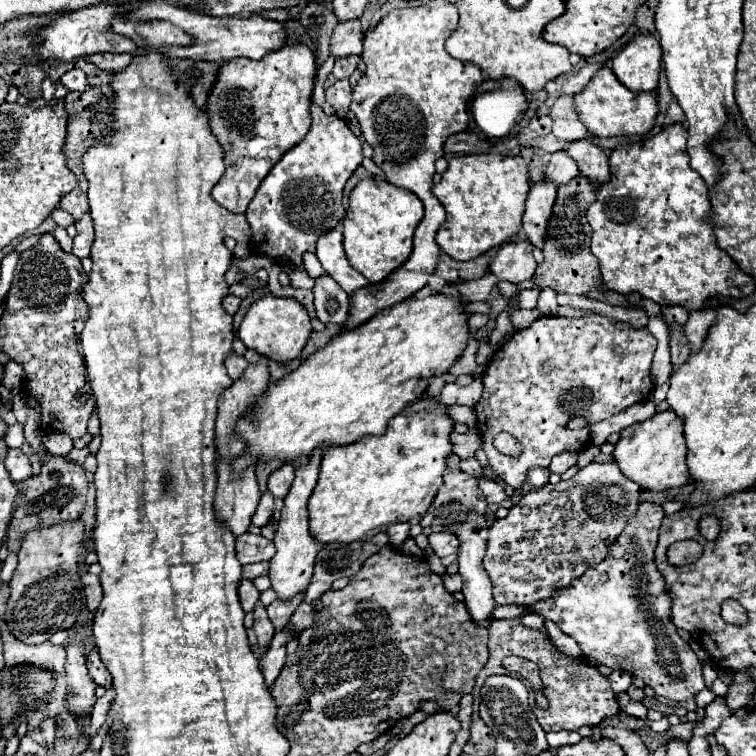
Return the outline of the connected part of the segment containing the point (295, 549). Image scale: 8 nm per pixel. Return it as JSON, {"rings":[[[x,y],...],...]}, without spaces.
{"rings":[[[316,448],[316,452],[312,452],[310,462],[306,466],[296,468],[296,478],[292,482],[290,492],[284,498],[284,508],[282,508],[282,518],[278,522],[278,530],[274,536],[274,544],[276,544],[276,554],[270,560],[270,582],[272,582],[272,590],[278,594],[278,600],[290,600],[296,594],[302,594],[310,580],[312,580],[312,570],[314,570],[314,558],[318,552],[318,542],[312,538],[310,532],[310,520],[308,520],[308,498],[316,486],[318,480],[318,470],[320,470],[320,460],[322,460],[322,450]]]}

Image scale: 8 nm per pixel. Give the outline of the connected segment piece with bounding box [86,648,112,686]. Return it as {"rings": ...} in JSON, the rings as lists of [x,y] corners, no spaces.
{"rings":[[[96,648],[86,656],[86,666],[88,666],[88,672],[96,684],[100,684],[100,686],[112,684],[112,676],[110,676],[106,664],[100,660],[100,654],[96,652]]]}

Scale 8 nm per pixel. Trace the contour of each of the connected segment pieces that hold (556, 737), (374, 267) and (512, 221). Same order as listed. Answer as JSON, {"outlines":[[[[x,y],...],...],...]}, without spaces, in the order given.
{"outlines":[[[[572,730],[548,732],[548,744],[550,744],[550,748],[560,748],[560,746],[566,746],[566,744],[576,744],[580,740],[582,740],[582,736],[578,732],[572,732]]],[[[360,180],[350,192],[350,204],[342,220],[344,250],[352,268],[364,274],[370,282],[384,280],[392,270],[408,260],[412,252],[412,236],[422,216],[424,208],[412,192],[396,188],[386,180]]],[[[478,154],[454,156],[448,162],[448,168],[442,174],[442,180],[434,186],[436,198],[446,208],[446,222],[436,234],[438,246],[454,260],[472,260],[490,248],[496,248],[508,242],[512,236],[522,230],[524,202],[528,194],[528,164],[520,156],[500,156],[500,154]]]]}

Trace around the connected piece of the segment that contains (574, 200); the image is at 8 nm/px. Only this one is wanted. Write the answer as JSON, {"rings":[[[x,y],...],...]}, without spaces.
{"rings":[[[576,176],[568,184],[558,186],[552,220],[548,220],[548,238],[542,244],[544,260],[538,264],[536,274],[530,278],[534,288],[552,288],[556,294],[586,294],[590,290],[602,290],[598,260],[590,252],[590,224],[586,220],[586,210],[594,200],[596,184],[584,176]]]}

